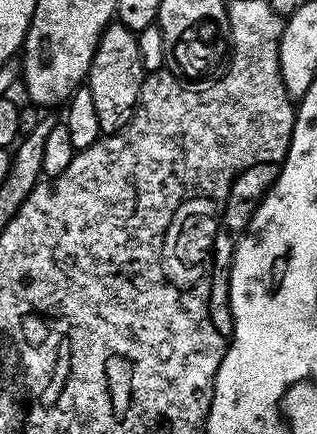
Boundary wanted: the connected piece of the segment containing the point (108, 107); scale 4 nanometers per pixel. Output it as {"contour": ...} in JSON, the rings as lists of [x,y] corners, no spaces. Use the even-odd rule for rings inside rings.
{"contour":[[[118,20],[112,21],[99,37],[85,79],[85,88],[93,96],[93,105],[97,108],[97,124],[104,135],[118,134],[130,122],[144,77],[136,31],[130,30]]]}

